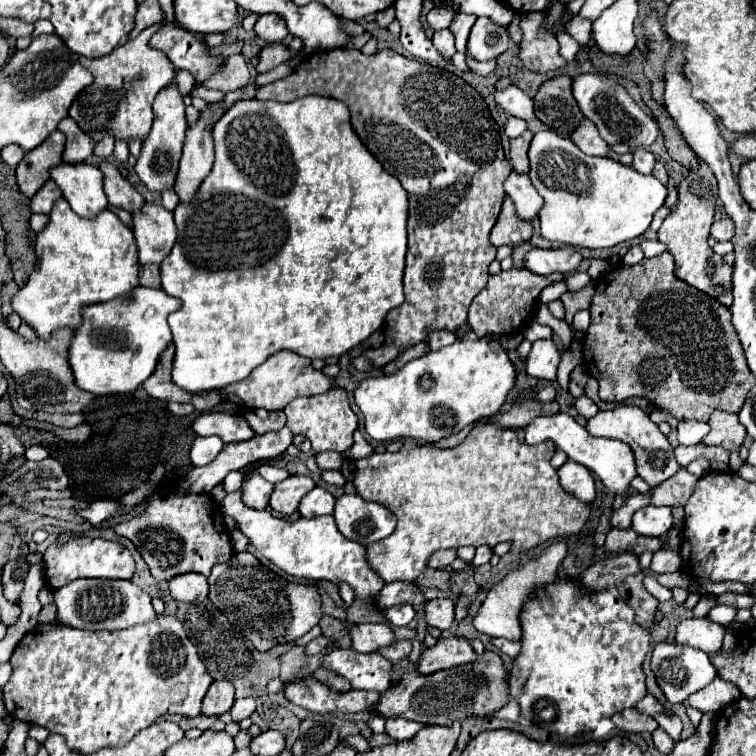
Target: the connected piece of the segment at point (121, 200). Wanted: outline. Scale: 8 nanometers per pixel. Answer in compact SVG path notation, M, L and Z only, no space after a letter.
M99 162L99 170L103 172L103 190L109 204L125 208L127 212L135 212L139 206L143 206L143 196L121 176L113 162Z

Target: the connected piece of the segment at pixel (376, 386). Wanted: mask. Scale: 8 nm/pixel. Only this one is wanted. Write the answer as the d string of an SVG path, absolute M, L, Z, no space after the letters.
M461 338L451 346L407 362L393 374L365 378L355 390L355 404L359 406L365 418L365 430L373 440L417 438L439 442L461 432L479 418L497 414L513 384L515 366L497 340Z

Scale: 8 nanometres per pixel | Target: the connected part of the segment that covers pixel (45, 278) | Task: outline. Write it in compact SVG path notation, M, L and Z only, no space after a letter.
M59 198L49 212L47 226L35 240L37 266L29 274L27 284L11 298L13 310L35 328L39 338L49 338L57 328L77 328L81 306L107 302L131 292L143 284L161 288L159 266L141 264L135 254L135 238L131 230L109 210L101 210L95 218L79 218L65 198Z

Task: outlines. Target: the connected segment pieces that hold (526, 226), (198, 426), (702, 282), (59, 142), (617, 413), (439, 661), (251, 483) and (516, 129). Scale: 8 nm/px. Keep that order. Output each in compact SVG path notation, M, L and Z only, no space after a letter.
M507 196L503 202L503 210L497 218L495 228L491 230L491 242L499 248L499 246L519 246L523 242L529 242L533 236L533 224L529 220L521 220L517 216L517 210L511 202L511 198Z
M207 412L193 420L191 430L197 436L219 436L225 444L243 442L255 436L249 424L241 416L233 416L227 412Z
M701 160L699 168L691 170L687 178L679 184L679 204L663 220L657 234L659 240L667 244L669 252L675 258L675 276L729 308L733 302L733 294L731 294L733 268L725 260L713 260L715 252L707 244L709 228L715 216L715 202L717 202L717 180L709 164Z
M55 130L47 136L43 146L37 146L35 150L23 156L23 160L17 166L17 184L27 198L31 198L49 180L49 168L61 162L63 148L65 136L59 130Z
M617 406L613 410L599 410L593 418L587 420L587 432L591 436L601 436L601 438L615 438L615 440L623 440L631 446L633 454L635 454L635 464L637 464L637 474L651 486L659 486L663 480L671 478L679 466L675 462L673 456L673 446L669 444L667 436L661 434L661 430L657 428L655 422L651 422L649 414L645 414L641 408L637 406Z
M451 636L451 638L437 640L437 644L431 646L431 648L425 648L421 652L417 670L421 674L431 674L431 672L437 672L437 670L443 670L443 668L461 666L461 664L469 664L469 662L475 662L475 660L477 660L477 654L471 648L469 640Z
M251 474L243 480L243 504L255 510L263 510L269 504L269 496L273 490L273 484L267 482L263 476L259 474Z
M509 116L509 120L505 122L505 134L507 134L509 138L521 136L525 130L527 130L525 120L519 120L519 118L515 118L515 116Z

